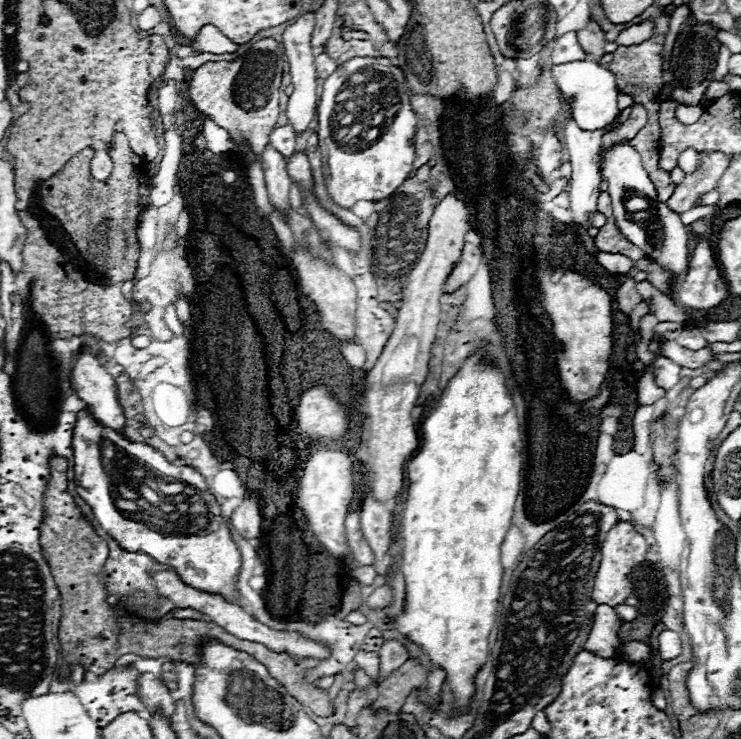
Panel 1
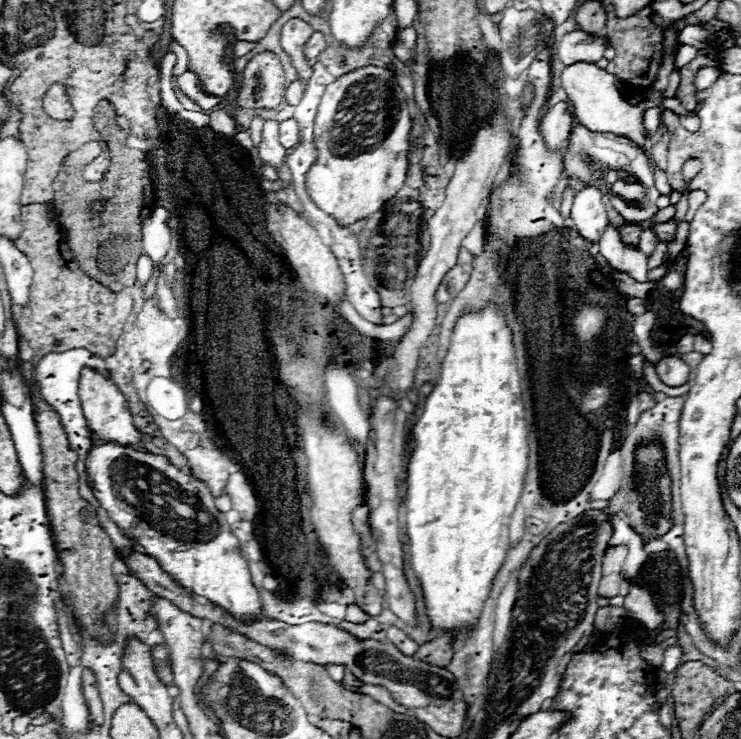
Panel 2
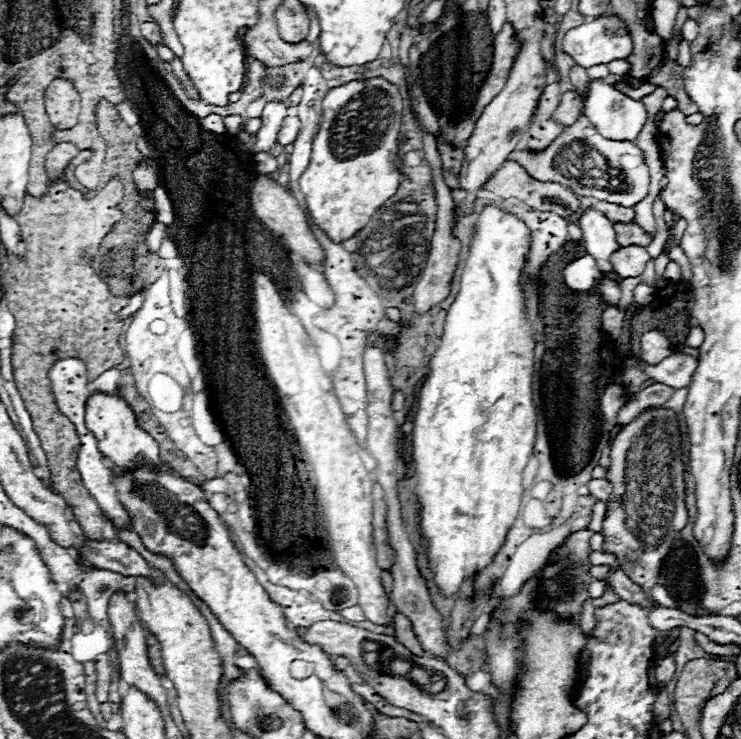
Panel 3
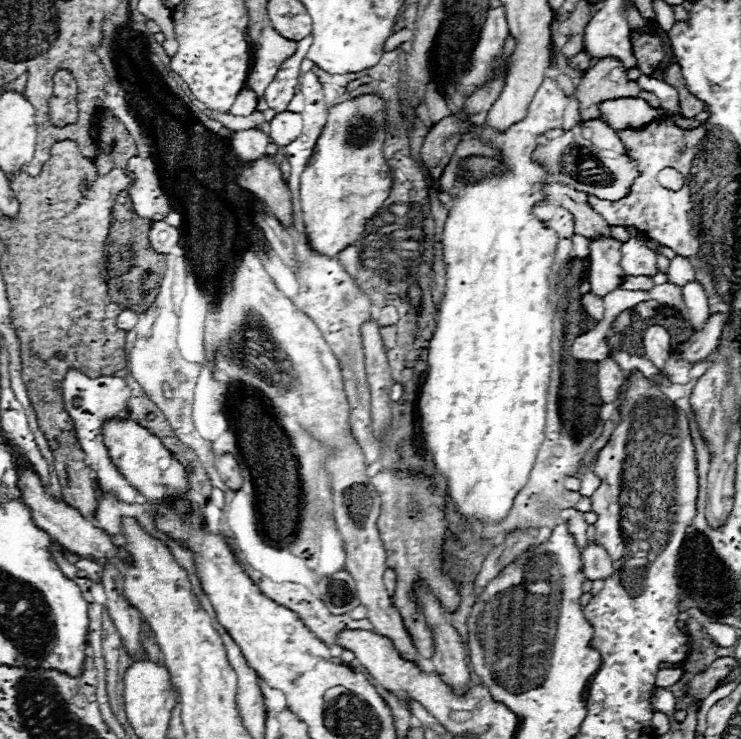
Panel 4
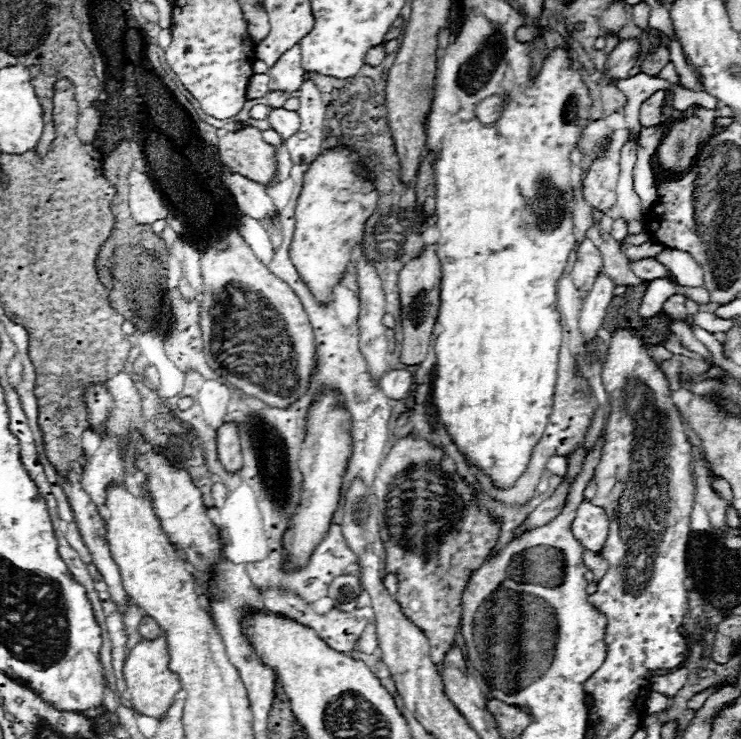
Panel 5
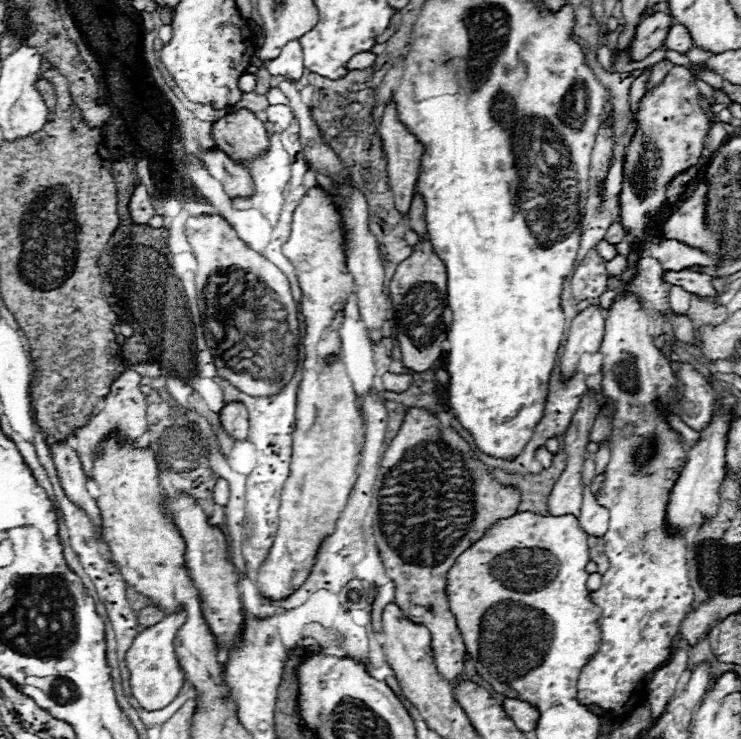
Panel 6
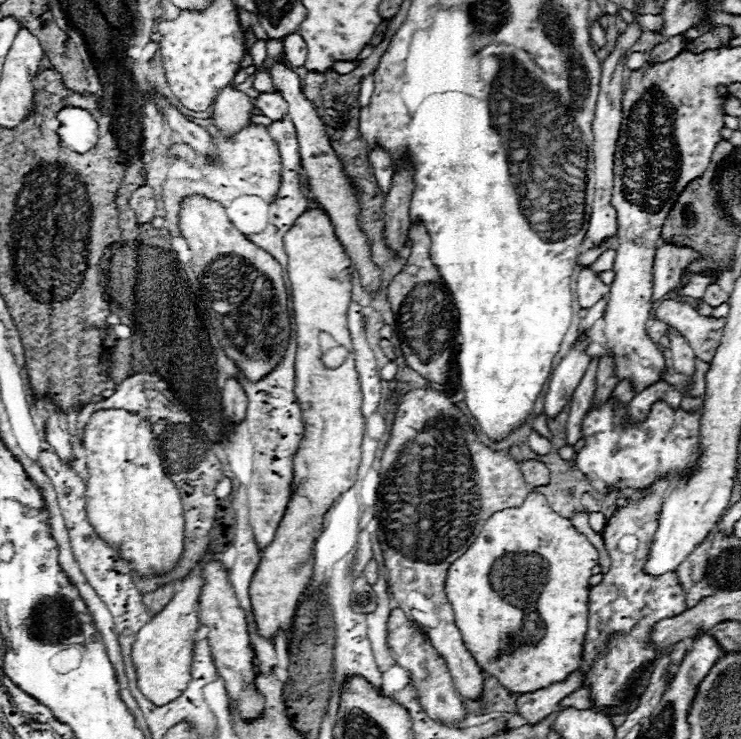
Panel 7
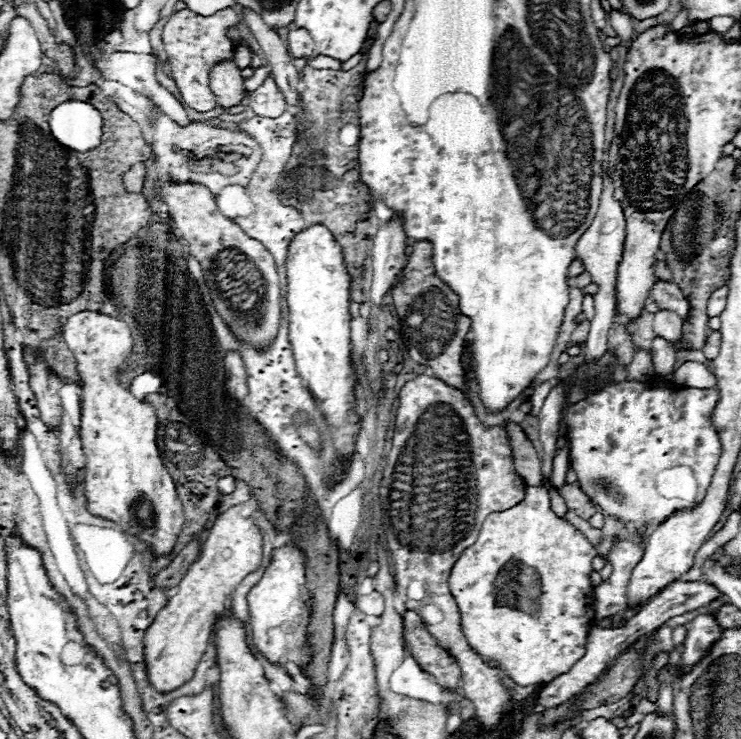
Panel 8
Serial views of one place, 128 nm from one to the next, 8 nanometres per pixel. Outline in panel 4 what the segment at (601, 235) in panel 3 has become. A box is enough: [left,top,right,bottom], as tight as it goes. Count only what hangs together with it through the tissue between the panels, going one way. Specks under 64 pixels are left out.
[590,240,626,298]

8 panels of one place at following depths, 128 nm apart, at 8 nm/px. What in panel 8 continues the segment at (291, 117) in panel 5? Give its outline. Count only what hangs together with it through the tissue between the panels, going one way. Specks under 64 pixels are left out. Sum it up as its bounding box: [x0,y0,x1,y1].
[248,74,288,118]

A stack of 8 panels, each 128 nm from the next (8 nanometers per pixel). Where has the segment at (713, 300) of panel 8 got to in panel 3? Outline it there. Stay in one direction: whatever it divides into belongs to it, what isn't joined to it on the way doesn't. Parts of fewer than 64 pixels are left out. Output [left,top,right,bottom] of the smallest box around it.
[610,246,650,278]

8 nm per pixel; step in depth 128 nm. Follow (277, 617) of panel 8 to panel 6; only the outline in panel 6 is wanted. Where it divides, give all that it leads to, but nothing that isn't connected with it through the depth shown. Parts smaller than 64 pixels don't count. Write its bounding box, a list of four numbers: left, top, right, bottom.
[256,188,364,602]

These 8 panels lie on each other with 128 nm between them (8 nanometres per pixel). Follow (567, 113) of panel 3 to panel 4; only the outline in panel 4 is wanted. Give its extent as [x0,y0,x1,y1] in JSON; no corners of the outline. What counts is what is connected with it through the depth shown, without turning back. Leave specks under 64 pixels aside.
[576,58,640,118]

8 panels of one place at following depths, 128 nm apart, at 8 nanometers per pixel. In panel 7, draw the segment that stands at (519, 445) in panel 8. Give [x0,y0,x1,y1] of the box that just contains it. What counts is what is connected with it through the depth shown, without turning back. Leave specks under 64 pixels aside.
[520,460,550,486]

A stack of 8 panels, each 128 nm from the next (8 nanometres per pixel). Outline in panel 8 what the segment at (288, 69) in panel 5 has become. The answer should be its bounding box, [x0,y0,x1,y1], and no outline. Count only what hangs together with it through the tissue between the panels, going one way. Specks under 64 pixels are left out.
[286,28,312,58]

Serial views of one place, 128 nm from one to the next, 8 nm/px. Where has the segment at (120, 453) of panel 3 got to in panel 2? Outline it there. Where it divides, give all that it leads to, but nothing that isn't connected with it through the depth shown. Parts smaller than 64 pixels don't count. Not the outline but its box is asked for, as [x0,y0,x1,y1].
[78,368,142,448]

